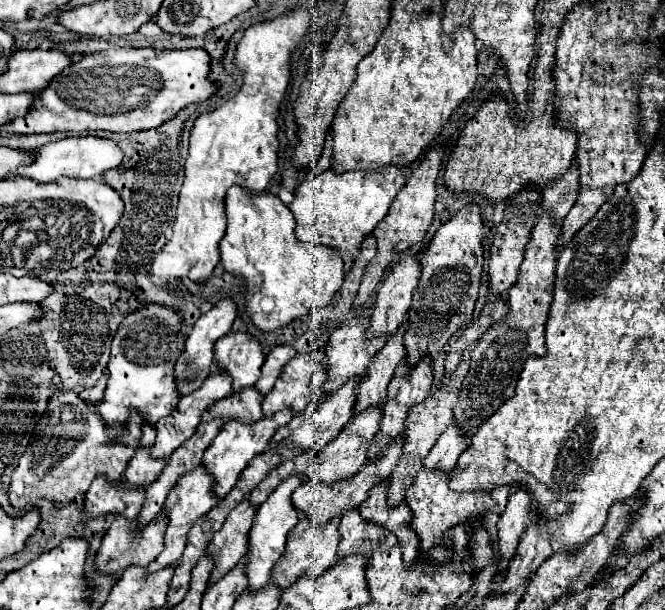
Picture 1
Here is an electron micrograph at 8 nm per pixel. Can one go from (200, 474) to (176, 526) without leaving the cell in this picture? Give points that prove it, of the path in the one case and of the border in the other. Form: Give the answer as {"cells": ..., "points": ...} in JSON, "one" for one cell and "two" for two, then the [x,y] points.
{"cells":"one","points":[[184,491],[177,521]]}

